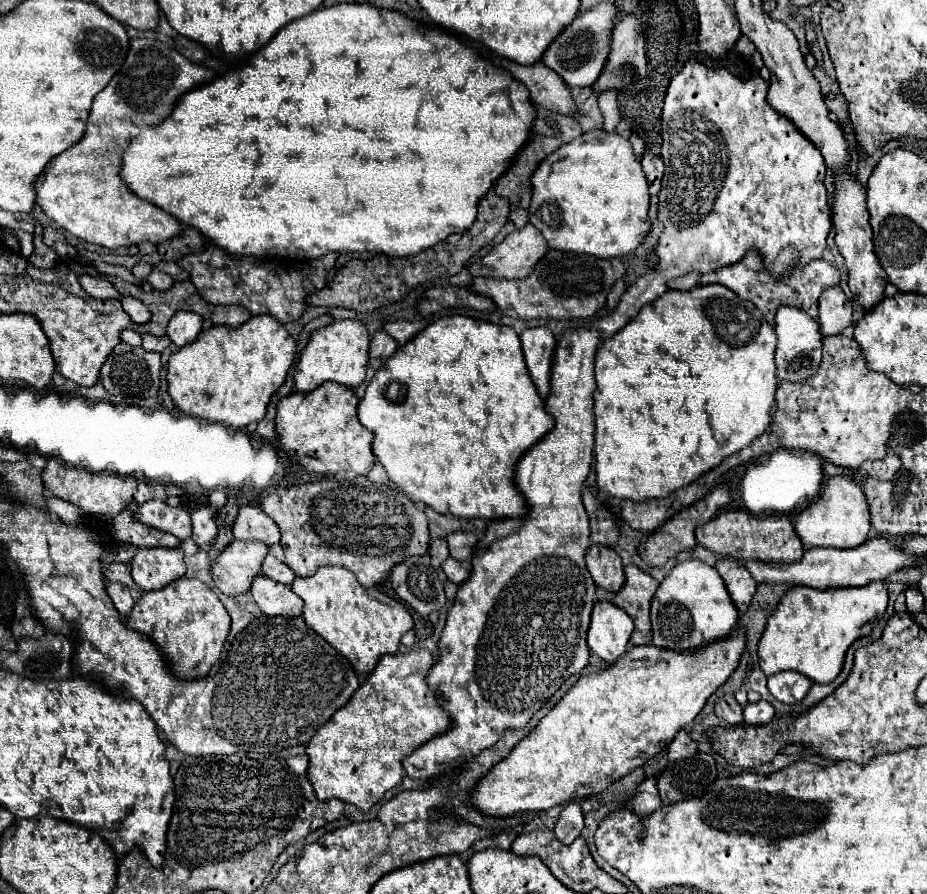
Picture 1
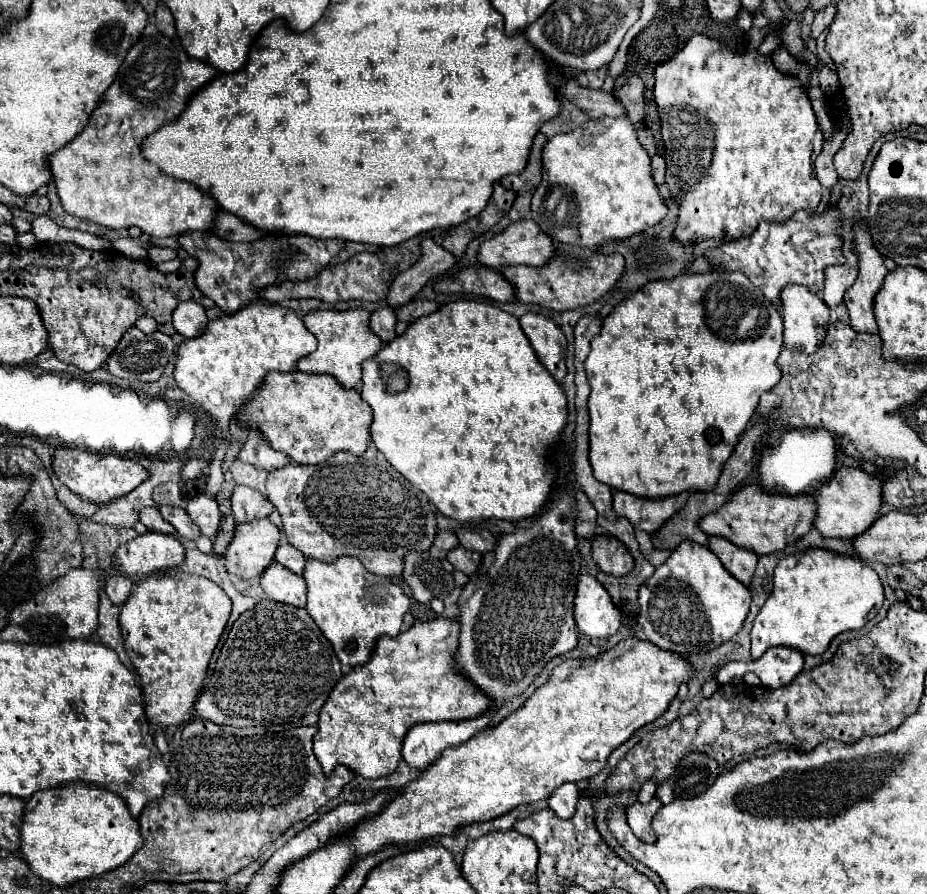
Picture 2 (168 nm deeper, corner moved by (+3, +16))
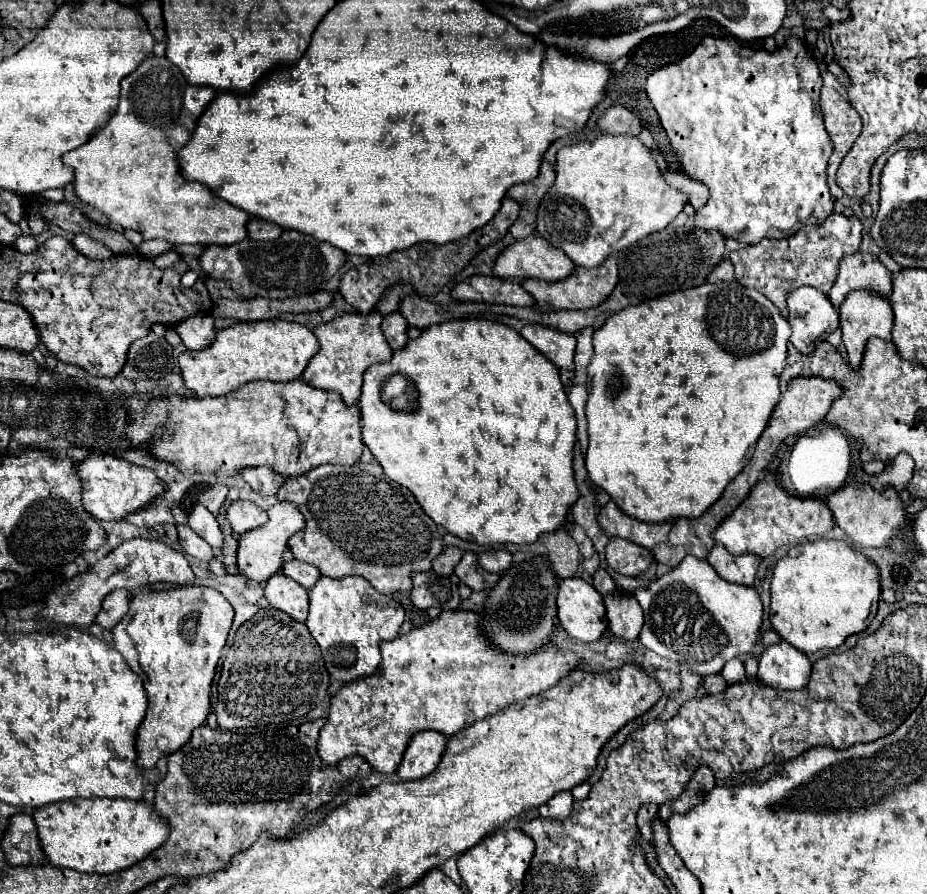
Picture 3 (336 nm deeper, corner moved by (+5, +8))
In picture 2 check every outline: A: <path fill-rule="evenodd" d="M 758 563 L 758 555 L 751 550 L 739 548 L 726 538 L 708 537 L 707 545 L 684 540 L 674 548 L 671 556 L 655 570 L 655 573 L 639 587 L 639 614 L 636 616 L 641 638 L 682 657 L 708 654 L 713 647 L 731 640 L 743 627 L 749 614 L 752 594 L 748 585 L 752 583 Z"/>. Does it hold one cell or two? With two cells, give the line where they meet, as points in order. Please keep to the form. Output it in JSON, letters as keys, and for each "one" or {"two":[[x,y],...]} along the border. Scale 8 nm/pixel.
{"A":{"two":[[707,545],[708,549],[720,563],[740,582],[747,585]]}}

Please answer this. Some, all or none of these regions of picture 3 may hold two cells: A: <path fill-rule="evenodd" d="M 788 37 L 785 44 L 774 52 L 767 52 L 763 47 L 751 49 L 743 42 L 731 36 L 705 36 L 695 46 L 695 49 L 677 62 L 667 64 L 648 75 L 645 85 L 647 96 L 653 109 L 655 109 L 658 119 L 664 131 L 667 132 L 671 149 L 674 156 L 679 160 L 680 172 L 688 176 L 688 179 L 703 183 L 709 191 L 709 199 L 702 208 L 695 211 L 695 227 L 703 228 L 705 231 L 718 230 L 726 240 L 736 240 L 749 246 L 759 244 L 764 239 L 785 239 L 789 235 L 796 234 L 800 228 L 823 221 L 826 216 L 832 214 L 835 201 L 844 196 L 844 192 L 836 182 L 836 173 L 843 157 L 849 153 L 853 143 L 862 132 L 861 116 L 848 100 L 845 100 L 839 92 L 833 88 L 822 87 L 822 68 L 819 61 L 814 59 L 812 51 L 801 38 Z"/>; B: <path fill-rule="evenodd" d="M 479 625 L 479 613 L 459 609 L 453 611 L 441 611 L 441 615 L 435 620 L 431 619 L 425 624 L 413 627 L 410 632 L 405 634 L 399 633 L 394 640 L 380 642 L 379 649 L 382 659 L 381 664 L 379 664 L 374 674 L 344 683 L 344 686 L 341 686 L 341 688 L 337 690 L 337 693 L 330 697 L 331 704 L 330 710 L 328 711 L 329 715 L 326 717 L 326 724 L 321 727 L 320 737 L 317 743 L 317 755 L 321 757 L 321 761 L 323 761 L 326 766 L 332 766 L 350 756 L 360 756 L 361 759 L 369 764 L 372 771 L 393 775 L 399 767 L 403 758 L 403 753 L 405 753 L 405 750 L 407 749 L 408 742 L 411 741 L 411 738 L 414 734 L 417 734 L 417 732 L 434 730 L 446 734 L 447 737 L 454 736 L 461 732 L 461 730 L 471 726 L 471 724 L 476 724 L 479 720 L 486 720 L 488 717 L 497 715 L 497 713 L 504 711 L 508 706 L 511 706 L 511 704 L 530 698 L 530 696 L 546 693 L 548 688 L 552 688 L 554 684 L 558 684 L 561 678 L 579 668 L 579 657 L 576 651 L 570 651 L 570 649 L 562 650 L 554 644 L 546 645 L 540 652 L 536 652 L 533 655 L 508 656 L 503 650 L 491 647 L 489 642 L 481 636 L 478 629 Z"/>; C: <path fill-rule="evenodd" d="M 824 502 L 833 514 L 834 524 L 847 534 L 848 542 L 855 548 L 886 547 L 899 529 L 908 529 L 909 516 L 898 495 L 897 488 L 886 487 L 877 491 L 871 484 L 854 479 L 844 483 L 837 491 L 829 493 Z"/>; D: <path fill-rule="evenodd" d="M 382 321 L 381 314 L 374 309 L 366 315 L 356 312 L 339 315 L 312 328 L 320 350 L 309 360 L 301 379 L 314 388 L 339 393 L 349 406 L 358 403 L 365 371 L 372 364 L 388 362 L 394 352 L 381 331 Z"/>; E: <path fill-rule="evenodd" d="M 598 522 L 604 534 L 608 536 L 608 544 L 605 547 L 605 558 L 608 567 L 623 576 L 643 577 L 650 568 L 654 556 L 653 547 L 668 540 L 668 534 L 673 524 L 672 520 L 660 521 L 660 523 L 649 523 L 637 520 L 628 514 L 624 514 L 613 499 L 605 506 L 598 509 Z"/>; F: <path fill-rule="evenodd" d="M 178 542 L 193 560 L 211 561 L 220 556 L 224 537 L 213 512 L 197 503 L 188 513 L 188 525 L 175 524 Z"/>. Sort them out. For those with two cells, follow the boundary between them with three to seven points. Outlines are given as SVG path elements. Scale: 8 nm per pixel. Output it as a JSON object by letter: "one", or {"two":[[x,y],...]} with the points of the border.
{"A":{"two":[[822,87],[819,91],[819,107],[831,145],[825,171],[826,184],[834,201]]},"B":"one","C":"one","D":"one","E":{"two":[[608,537],[624,537],[652,550]]},"F":{"two":[[187,525],[204,540],[219,554]]}}

